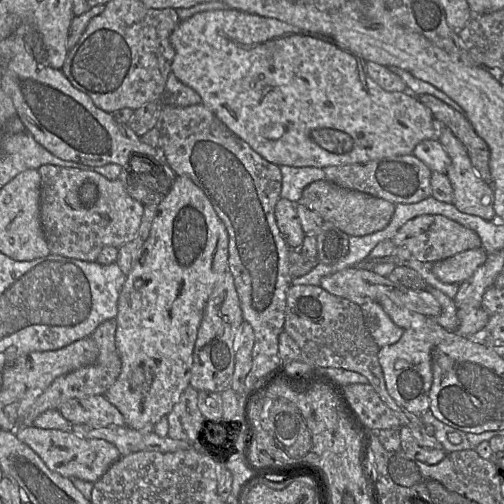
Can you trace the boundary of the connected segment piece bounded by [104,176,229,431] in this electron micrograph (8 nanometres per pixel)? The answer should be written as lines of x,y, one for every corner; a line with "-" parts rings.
177,176
157,206
150,234
118,298
115,344
121,371
104,396
121,412
127,427
153,431
155,424
172,411
189,386
194,345
206,303
228,270
228,244
226,228
208,197
188,177

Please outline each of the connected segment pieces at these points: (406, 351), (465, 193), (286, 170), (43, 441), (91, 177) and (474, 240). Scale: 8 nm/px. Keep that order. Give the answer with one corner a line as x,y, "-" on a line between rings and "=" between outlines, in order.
415,329
404,330
396,343
379,349
379,363
388,393
397,403
417,415
430,408
429,391
433,381
432,350
433,344
429,341
429,334
=
439,126
437,138
451,159
446,174
453,188
453,204
463,213
496,220
493,187
476,173
463,143
445,126
=
279,166
282,174
281,197
299,202
303,189
315,180
325,179
323,168
313,166
=
20,425
13,432
21,442
29,446
43,460
50,470
69,479
78,478
95,483
113,463
122,457
113,444
101,439
87,439
72,431
=
50,164
40,166
39,173
41,177
40,221
50,254
96,262
103,247
119,248
135,238
141,224
144,205
129,195
121,179
109,180
93,171
=
422,214
406,221
391,240
398,264
409,260
436,262
481,247
481,239
475,231
442,214

